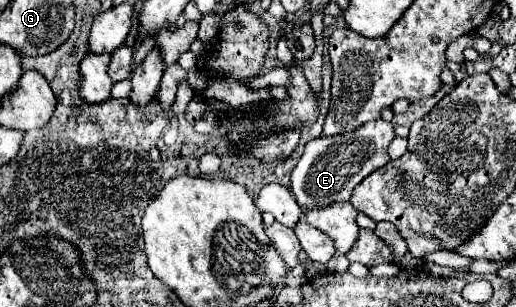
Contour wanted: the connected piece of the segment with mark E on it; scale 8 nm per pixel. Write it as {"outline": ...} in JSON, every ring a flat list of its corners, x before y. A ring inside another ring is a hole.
{"outline":[[377,119,339,137,317,137,305,145,305,151,291,171,291,193,303,209,319,209,333,203,347,203,355,185,369,173,389,163,387,147,395,137,393,125]]}

